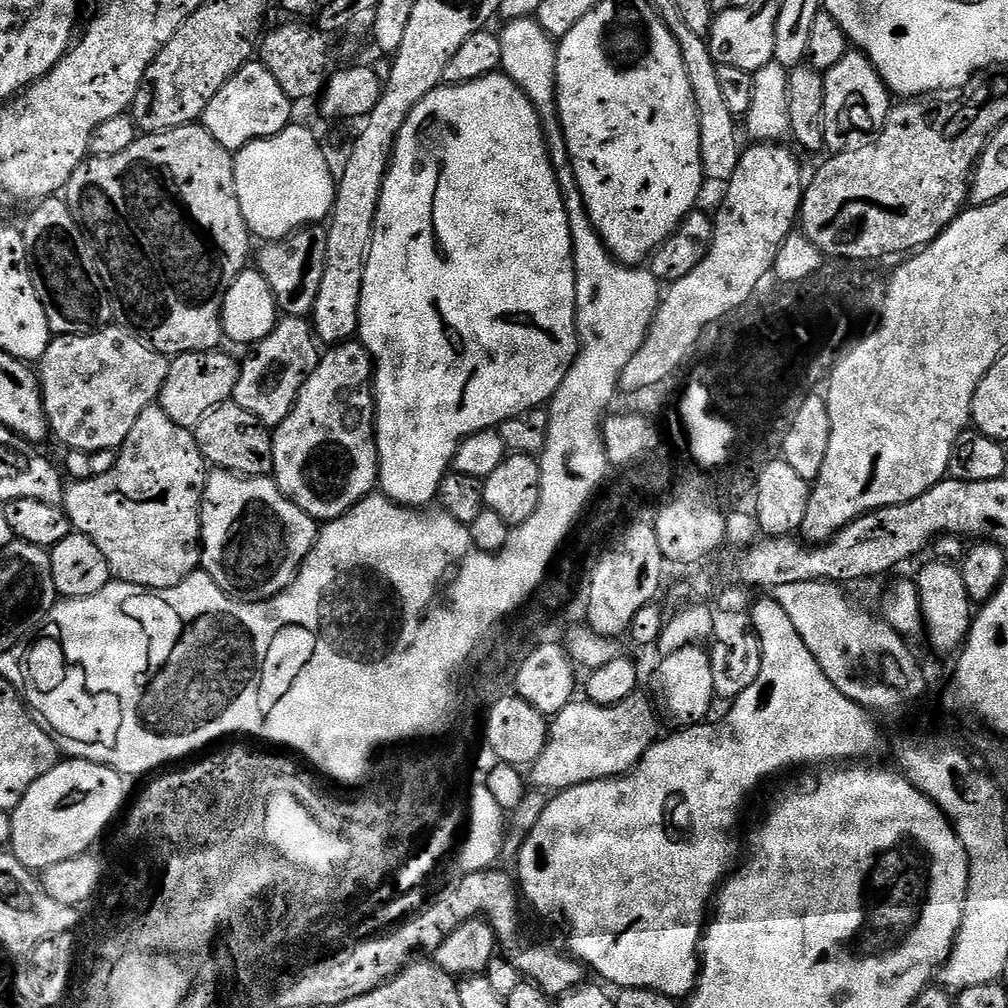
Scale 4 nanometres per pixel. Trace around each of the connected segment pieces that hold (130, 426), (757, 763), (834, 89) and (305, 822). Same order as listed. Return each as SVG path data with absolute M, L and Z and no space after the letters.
M109 326L99 328L96 332L91 332L85 336L56 336L50 342L46 354L38 361L38 379L40 381L40 391L44 393L44 409L48 415L48 426L53 437L57 436L65 445L65 449L73 452L87 452L89 454L98 450L116 450L126 442L130 430L134 430L134 422L138 422L138 414L142 410L153 407L159 401L160 391L166 382L168 373L169 357L163 356L160 352L155 352L151 344L145 342L137 333L123 326Z
M773 598L760 601L757 599L751 605L750 617L751 631L758 637L760 645L761 669L758 672L758 678L751 683L750 688L742 691L742 694L738 694L735 700L729 703L726 718L717 724L703 722L690 728L682 728L673 731L671 733L673 736L665 735L657 739L656 743L650 746L650 750L646 750L646 754L638 761L635 768L622 776L586 782L555 793L549 799L548 805L537 820L537 825L530 831L525 845L517 856L514 876L518 881L523 899L527 903L529 900L533 910L541 912L544 916L552 916L557 912L568 927L567 951L591 971L593 968L602 979L617 984L617 989L645 988L673 998L691 996L692 989L696 987L696 978L700 974L700 941L706 927L706 913L720 885L724 883L737 863L736 851L742 848L742 844L736 841L736 827L740 824L744 803L759 790L763 780L768 780L779 772L788 772L791 768L802 767L803 764L824 766L829 762L856 762L859 761L856 760L859 756L870 755L880 744L880 728L872 721L873 713L858 702L846 698L846 694L842 694L842 690L838 690L838 686L834 686L834 682L826 678L822 666L818 664L814 654L807 649L805 642L790 622L789 615L778 601Z
M848 51L846 58L842 58L842 62L834 66L834 70L824 73L824 85L826 86L824 146L829 153L858 150L869 144L884 129L888 113L894 107L894 100L878 70L868 61L863 52Z
M279 794L267 803L270 810L265 834L272 839L272 844L280 847L280 852L286 853L290 863L296 863L312 874L328 874L333 871L331 868L335 864L343 865L348 860L349 841L339 832L324 830L295 795Z

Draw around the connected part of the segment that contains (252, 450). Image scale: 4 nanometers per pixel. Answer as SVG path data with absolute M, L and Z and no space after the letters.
M234 402L219 404L206 414L206 418L202 418L202 422L198 422L194 435L205 461L213 469L225 468L237 476L272 476L272 432L265 428L261 420L254 418L250 410L242 410L242 406Z

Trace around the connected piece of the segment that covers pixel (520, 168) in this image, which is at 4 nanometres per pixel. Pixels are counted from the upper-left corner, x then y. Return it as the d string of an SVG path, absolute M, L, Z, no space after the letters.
M503 71L492 72L474 82L436 88L426 94L426 98L414 106L410 118L406 118L406 126L402 126L396 139L392 165L388 168L382 198L378 202L374 238L370 242L366 274L362 278L358 340L372 356L374 365L379 487L383 495L397 504L417 510L437 499L442 478L448 475L452 459L465 438L487 428L496 428L532 408L547 405L572 369L572 363L580 353L580 336L576 332L576 275L570 222L548 144L544 141L544 127L540 124L538 110Z

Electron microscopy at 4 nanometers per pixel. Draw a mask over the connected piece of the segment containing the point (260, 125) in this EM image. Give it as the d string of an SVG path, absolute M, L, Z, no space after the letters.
M259 62L245 64L243 70L234 74L218 94L206 106L202 117L202 127L216 139L222 147L239 150L252 140L265 140L267 136L277 136L283 128L289 127L293 101L274 82L274 74Z

